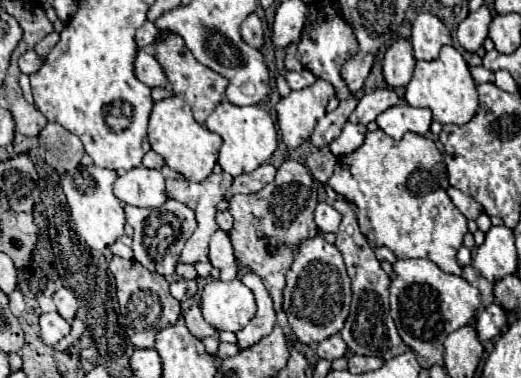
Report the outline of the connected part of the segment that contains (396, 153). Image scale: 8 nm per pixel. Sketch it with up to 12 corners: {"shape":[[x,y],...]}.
{"shape":[[368,132],[330,186],[396,258],[462,274],[434,140]]}

